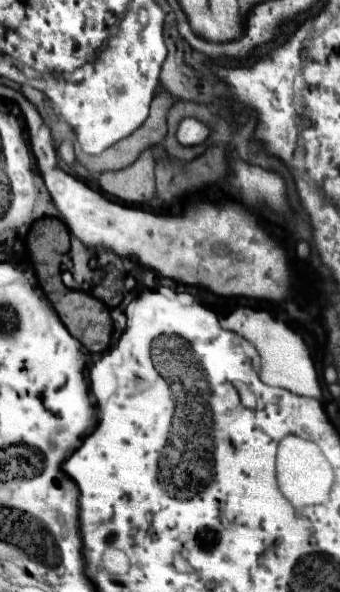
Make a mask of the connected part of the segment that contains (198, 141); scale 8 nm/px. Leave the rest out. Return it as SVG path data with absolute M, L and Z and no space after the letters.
M186 117L180 121L176 129L176 139L184 147L194 147L194 145L202 145L210 137L210 133L212 133L212 125Z

